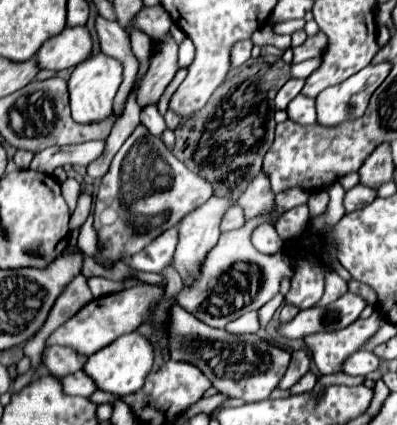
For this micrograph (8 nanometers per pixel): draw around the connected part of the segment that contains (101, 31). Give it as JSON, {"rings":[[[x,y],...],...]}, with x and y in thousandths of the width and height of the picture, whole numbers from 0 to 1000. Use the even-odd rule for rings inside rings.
{"rings":[[[244,38],[239,42],[239,71],[244,71],[244,85],[249,85],[249,104],[254,104],[254,118],[270,127],[270,132],[285,132],[285,136],[300,136],[310,146],[310,198],[300,207],[300,221],[290,226],[290,268],[305,273],[310,268],[310,249],[315,249],[315,235],[320,235],[320,221],[335,202],[335,188],[345,179],[345,165],[350,165],[350,146],[340,136],[340,127],[330,122],[330,94],[320,89],[315,71],[295,56],[295,52],[275,52],[264,47],[259,38]]]}

